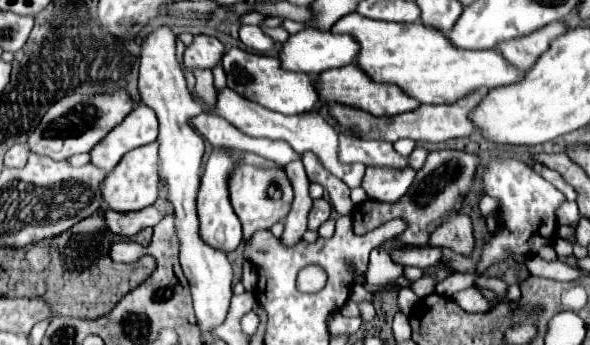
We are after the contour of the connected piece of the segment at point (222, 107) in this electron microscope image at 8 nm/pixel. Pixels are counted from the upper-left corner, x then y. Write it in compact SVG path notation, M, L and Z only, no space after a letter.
M221 88L217 90L217 100L215 104L205 104L197 94L193 94L193 100L203 108L203 112L215 114L225 118L227 122L231 122L237 130L241 130L247 136L259 136L259 138L271 138L271 140L285 140L297 154L303 154L307 150L311 150L325 164L325 168L331 168L331 172L335 176L339 176L349 188L357 188L361 186L361 178L365 172L363 164L341 164L337 160L338 153L338 135L315 110L305 112L305 114L295 114L295 116L285 116L279 112L271 112L251 100L245 100L243 96L239 96L237 92L233 92L231 88Z

